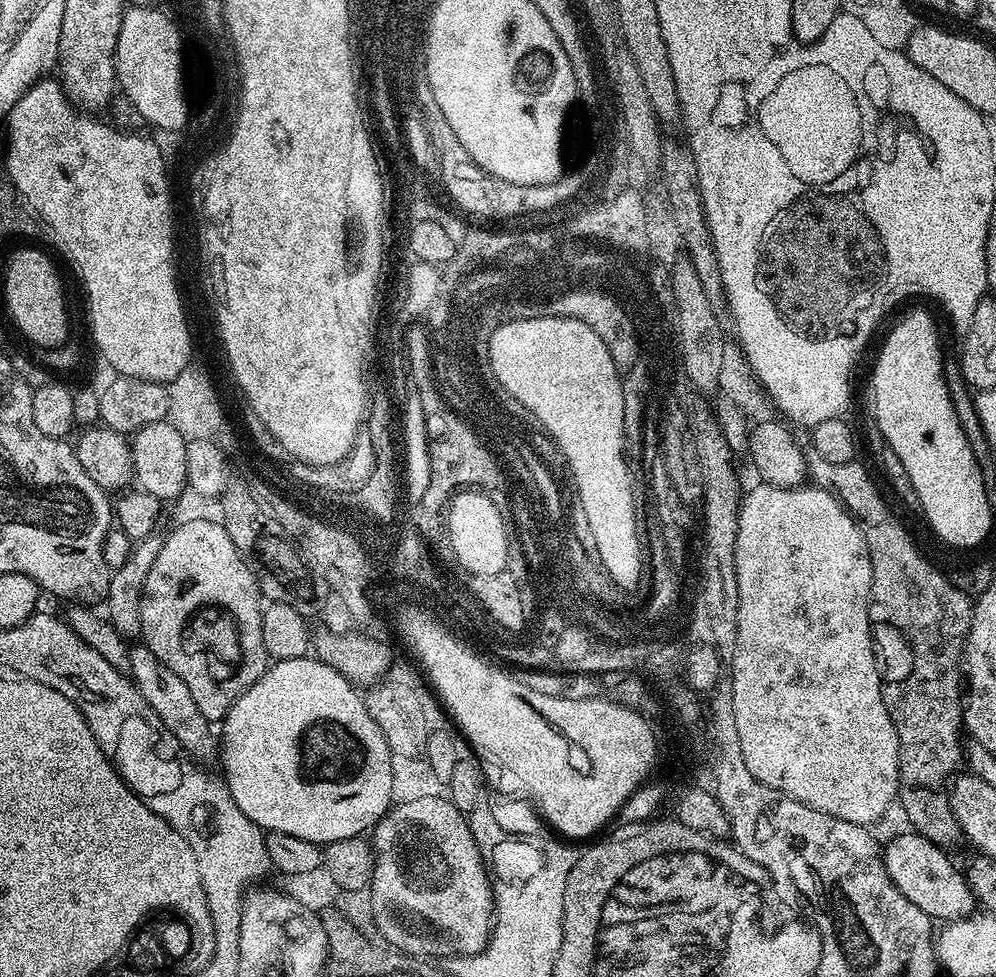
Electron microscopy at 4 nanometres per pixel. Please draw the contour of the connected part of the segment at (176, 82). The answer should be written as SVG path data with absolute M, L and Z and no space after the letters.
M129 7L122 18L116 43L116 82L119 91L138 106L142 118L153 129L176 128L184 120L184 100L180 100L180 57L186 53L185 37L177 21L159 7Z

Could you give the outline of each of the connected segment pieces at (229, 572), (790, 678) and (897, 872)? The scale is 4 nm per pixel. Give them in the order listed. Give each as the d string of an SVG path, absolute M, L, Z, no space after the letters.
M188 520L185 524L178 525L168 537L163 537L163 544L158 550L153 566L150 567L150 572L146 575L144 592L141 594L140 636L146 647L154 650L156 657L162 662L166 662L166 666L170 666L170 670L174 670L174 674L178 674L178 678L182 678L182 682L186 682L186 687L190 689L190 694L194 697L194 702L198 705L198 710L202 715L209 722L220 722L223 721L225 714L228 713L236 699L247 688L254 686L254 682L258 682L258 678L262 678L262 674L270 666L270 657L266 645L262 642L262 626L257 612L254 573L249 570L248 564L238 554L234 542L230 542L230 534L226 534L223 523L213 520Z
M756 482L749 492L747 489L740 501L734 562L738 578L738 642L730 661L730 691L734 706L734 726L738 726L738 742L742 746L746 770L750 770L758 782L814 810L822 810L822 814L834 814L834 818L842 818L846 822L873 826L887 814L892 803L897 803L900 790L900 747L894 722L886 710L880 689L880 666L872 639L872 623L868 617L868 601L872 598L872 563L860 525L852 519L851 512L824 488L779 488Z
M915 830L900 832L889 844L882 848L886 874L890 874L890 882L918 906L931 916L936 922L951 922L963 920L966 916L973 915L977 907L976 897L973 896L968 880L965 879L961 869L952 865L952 860L947 856L941 845L930 842Z

